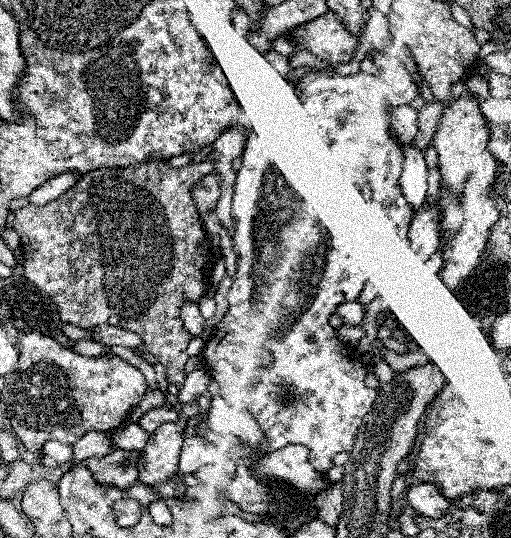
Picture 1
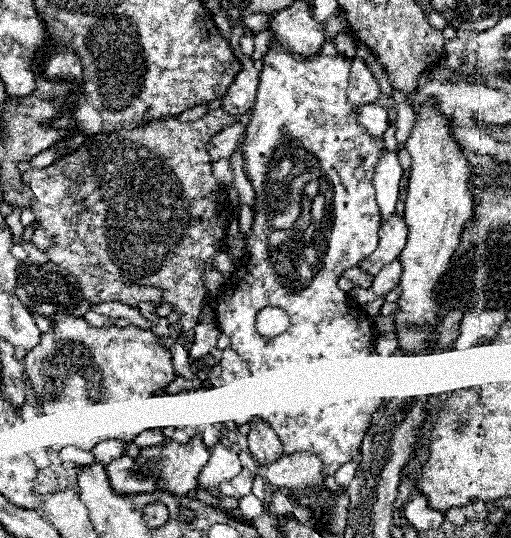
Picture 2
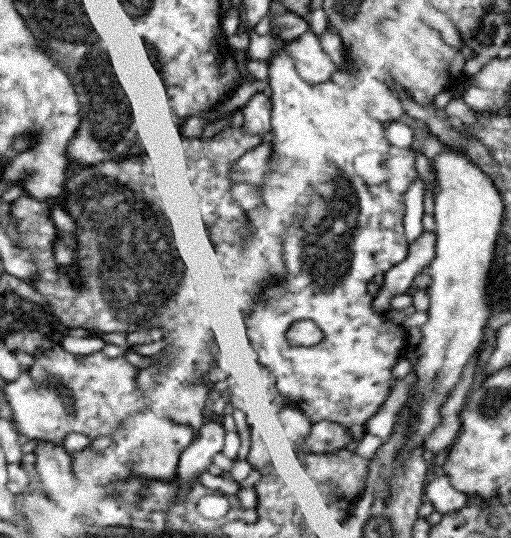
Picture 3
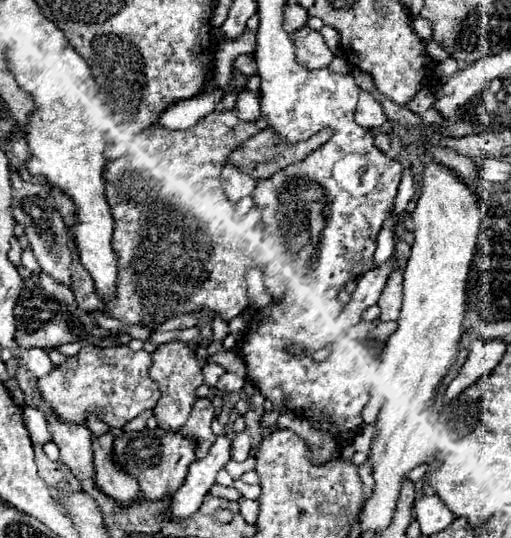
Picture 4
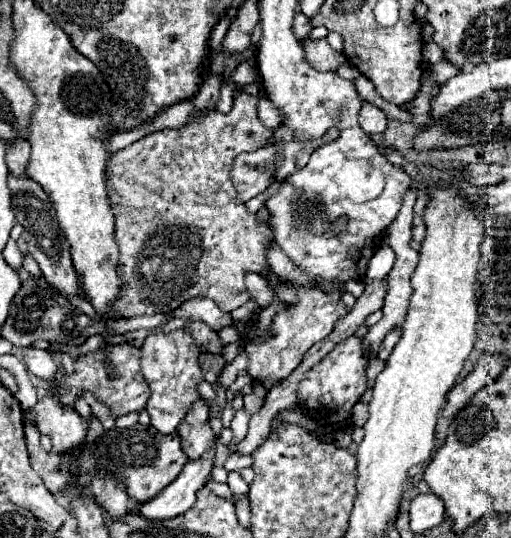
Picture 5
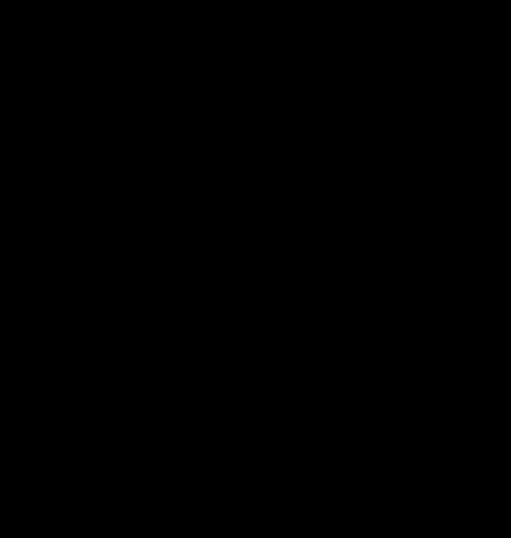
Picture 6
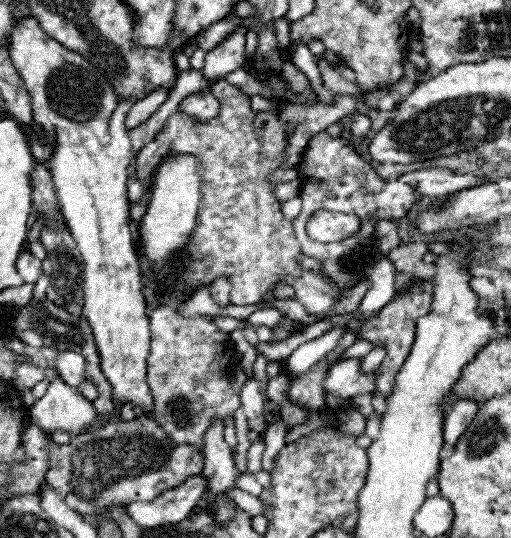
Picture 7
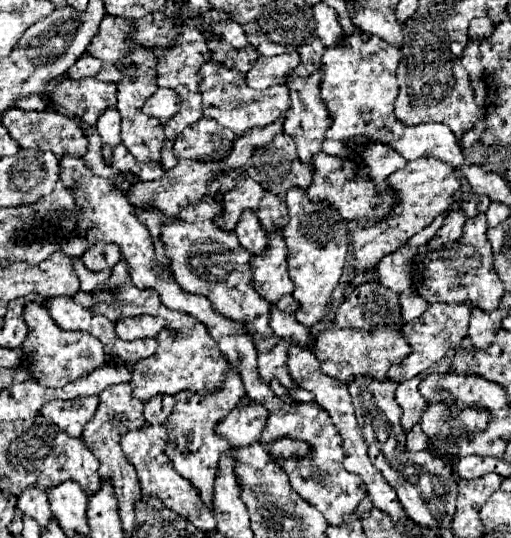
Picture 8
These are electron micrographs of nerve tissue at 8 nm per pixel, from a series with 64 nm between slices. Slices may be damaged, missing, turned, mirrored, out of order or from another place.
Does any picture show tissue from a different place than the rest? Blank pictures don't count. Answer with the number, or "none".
8

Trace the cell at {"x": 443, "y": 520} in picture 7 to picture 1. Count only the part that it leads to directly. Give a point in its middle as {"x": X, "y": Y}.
{"x": 427, "y": 498}

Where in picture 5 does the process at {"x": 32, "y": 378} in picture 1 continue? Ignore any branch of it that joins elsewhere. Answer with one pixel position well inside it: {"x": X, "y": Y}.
{"x": 128, "y": 393}

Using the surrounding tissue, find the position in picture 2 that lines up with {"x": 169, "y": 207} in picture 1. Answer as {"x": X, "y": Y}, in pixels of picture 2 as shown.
{"x": 176, "y": 163}

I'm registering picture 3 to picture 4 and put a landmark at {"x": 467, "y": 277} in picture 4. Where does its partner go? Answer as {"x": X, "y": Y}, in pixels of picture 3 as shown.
{"x": 495, "y": 266}

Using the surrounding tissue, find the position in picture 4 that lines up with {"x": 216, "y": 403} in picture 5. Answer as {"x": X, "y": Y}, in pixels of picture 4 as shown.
{"x": 221, "y": 408}

